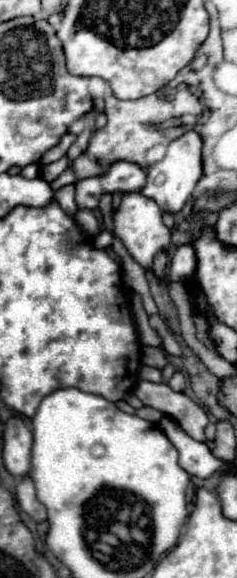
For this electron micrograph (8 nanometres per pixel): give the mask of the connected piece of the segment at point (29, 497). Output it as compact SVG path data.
M24 476L20 478L18 486L16 486L16 500L18 506L34 520L34 522L44 522L46 520L46 510L44 506L38 502L36 498L36 488L32 486L32 478Z

